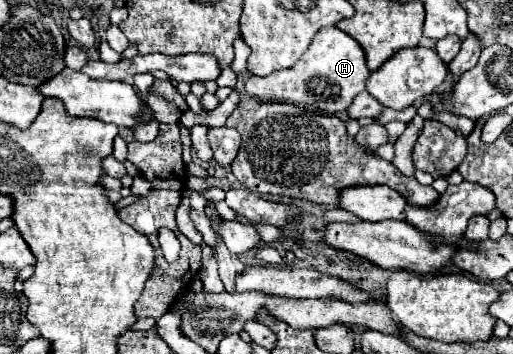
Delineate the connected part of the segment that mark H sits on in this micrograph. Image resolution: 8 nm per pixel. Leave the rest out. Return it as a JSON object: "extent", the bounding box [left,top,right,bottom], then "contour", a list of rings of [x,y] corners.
{"extent":[244,27,370,115],"contour":[[[324,27],[314,35],[306,53],[292,67],[274,71],[266,77],[250,75],[244,83],[244,93],[258,101],[282,101],[308,107],[322,115],[334,115],[346,111],[354,97],[366,89],[368,75],[370,69],[366,67],[364,49],[338,27]]]}

